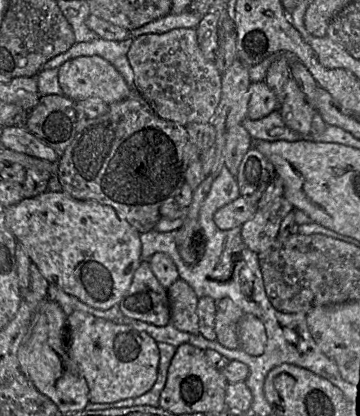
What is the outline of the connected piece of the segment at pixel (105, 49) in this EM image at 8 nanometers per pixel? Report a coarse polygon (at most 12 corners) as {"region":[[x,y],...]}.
{"region":[[133,39],[76,42],[42,69],[58,69],[81,56],[110,62],[134,90],[127,54]]}

